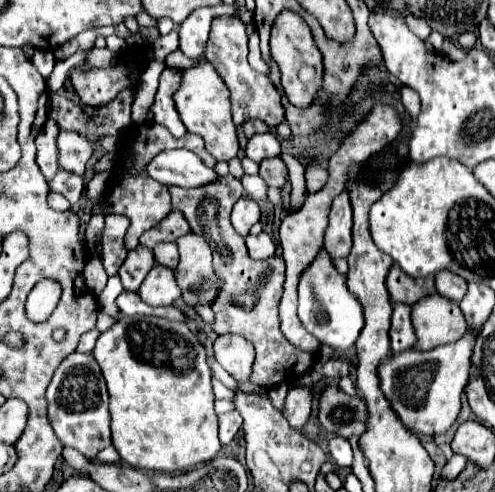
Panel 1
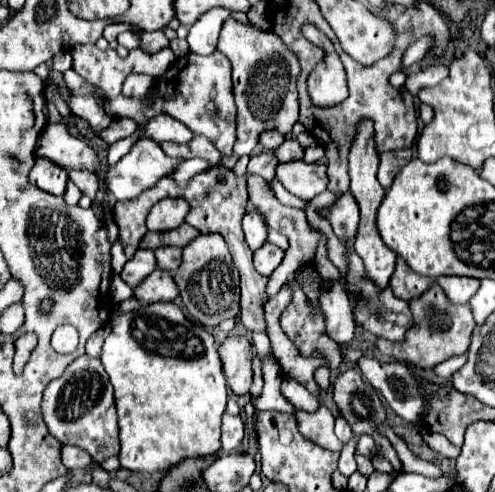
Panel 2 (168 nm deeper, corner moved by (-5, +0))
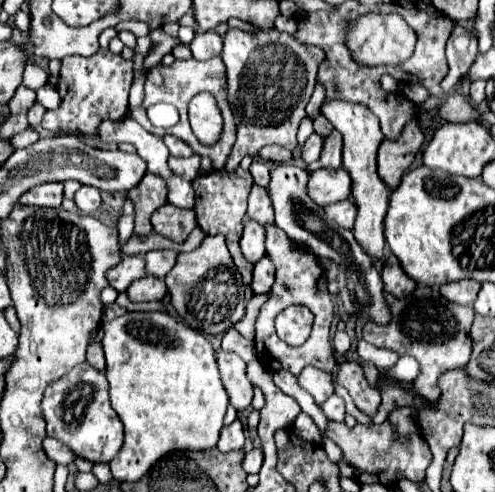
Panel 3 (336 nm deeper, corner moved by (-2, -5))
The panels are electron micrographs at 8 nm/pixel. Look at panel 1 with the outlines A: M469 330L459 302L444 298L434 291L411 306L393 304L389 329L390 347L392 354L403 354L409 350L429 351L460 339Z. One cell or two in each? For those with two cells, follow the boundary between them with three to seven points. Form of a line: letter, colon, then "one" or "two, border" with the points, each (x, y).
A: two, border (411, 306), (410, 319), (416, 336), (415, 349)

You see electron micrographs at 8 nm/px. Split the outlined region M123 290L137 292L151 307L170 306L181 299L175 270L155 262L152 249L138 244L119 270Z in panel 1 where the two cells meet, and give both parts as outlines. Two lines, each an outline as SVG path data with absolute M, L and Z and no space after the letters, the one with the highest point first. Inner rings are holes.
M138 244L134 250L128 252L126 260L119 270L123 290L138 292L142 281L144 281L155 263L152 249L145 247L145 245Z
M155 263L142 281L137 294L145 304L161 307L170 306L181 299L182 290L176 281L175 270Z

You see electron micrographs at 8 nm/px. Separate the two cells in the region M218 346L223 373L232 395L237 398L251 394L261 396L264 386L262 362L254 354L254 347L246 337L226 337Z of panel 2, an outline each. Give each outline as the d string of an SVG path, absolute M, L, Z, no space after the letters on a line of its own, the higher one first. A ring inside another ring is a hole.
M226 337L218 346L223 373L232 395L237 398L250 393L252 377L252 358L254 347L246 337Z
M254 356L254 358L252 358L253 381L250 388L250 394L253 399L258 398L258 396L261 396L261 392L263 390L264 380L261 367L262 367L261 360L258 357Z

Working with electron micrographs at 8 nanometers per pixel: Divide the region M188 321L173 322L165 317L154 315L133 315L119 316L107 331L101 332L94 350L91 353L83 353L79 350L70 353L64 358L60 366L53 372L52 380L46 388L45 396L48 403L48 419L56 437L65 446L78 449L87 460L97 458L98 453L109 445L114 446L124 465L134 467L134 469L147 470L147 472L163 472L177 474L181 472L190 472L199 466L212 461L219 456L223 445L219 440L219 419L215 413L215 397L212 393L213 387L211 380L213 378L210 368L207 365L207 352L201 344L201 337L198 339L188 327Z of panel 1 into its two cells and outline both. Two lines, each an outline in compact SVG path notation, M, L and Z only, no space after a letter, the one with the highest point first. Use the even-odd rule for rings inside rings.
M133 315L119 316L107 331L101 332L94 350L91 351L96 361L100 364L104 380L106 380L107 391L109 393L109 412L111 416L111 445L116 448L124 465L134 467L134 469L147 470L147 472L163 472L177 474L181 472L190 472L199 466L212 461L219 456L223 445L219 440L219 419L215 413L215 397L212 393L213 387L211 380L213 378L210 368L207 365L207 352L201 344L201 337L198 339L188 327L188 321L173 322L165 317L154 315Z
M76 350L67 355L53 372L45 396L50 426L65 446L78 449L92 461L102 449L111 445L109 393L100 364L92 353Z

